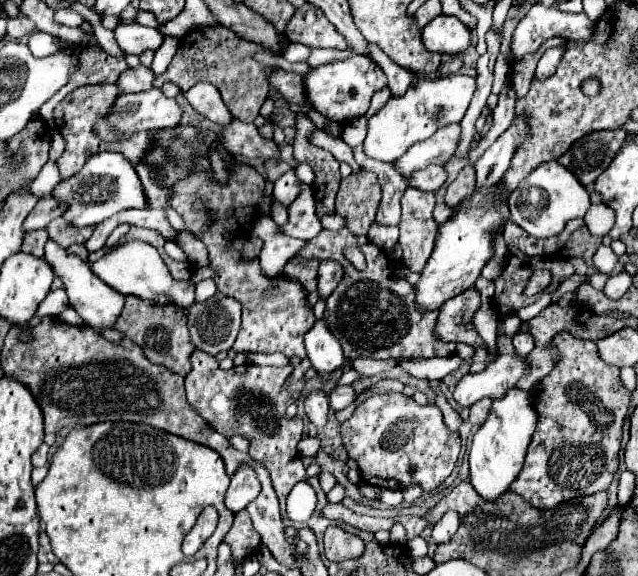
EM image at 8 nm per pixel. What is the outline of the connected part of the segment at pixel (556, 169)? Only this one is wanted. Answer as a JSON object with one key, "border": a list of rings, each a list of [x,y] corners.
{"border":[[[556,161],[542,163],[538,169],[534,169],[524,181],[520,181],[520,185],[512,191],[510,197],[512,219],[536,239],[560,235],[568,221],[584,217],[588,209],[590,209],[588,189]]]}

